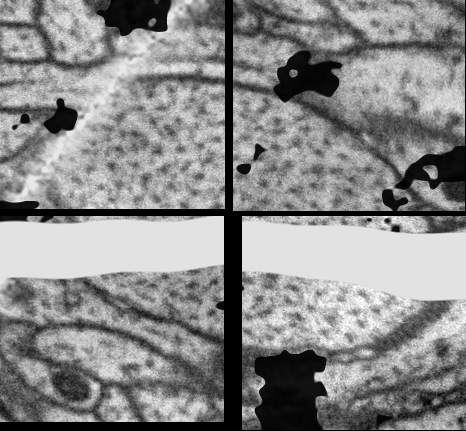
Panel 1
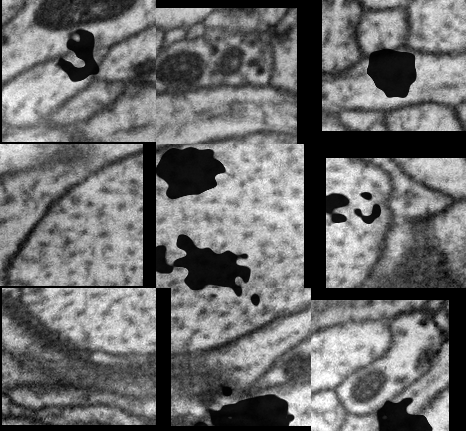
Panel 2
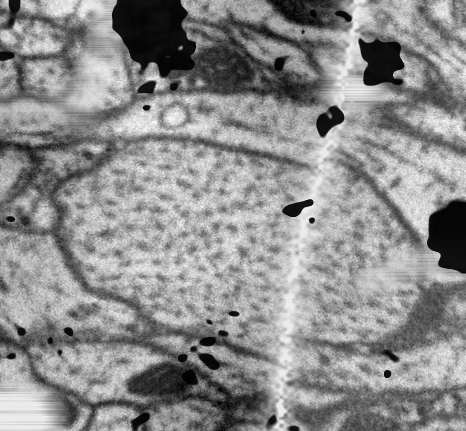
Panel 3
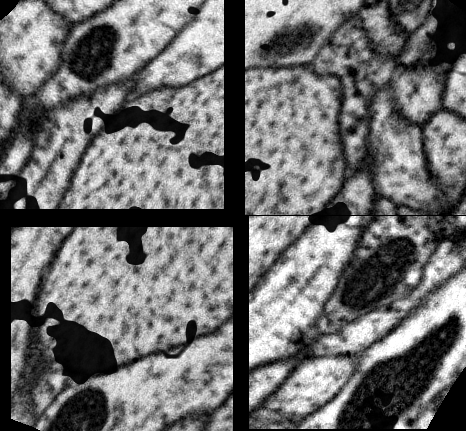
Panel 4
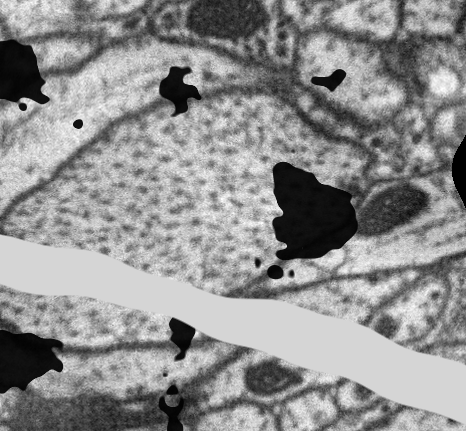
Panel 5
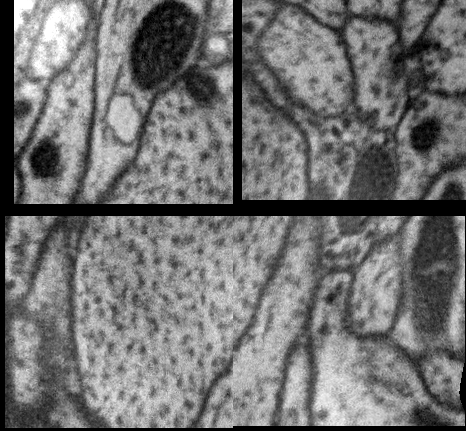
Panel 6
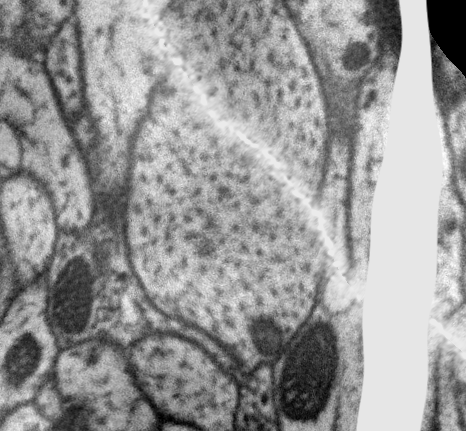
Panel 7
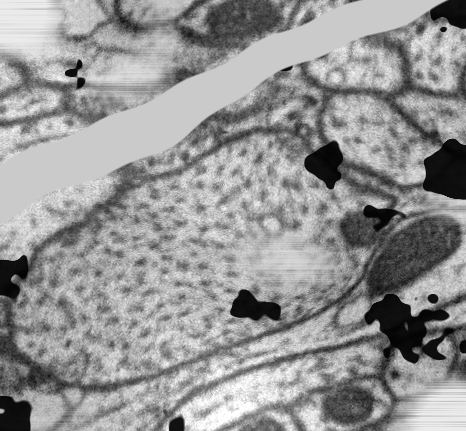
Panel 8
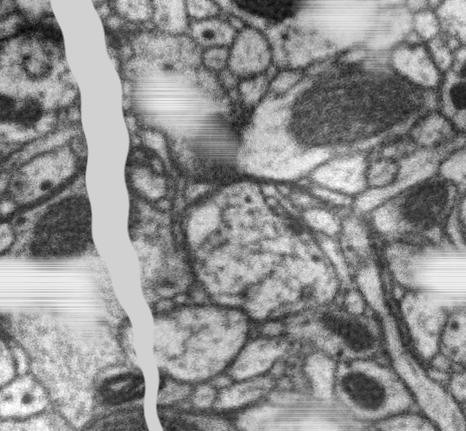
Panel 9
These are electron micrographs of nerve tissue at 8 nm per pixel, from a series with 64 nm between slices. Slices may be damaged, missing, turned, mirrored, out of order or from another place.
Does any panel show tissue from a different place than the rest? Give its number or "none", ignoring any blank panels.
9

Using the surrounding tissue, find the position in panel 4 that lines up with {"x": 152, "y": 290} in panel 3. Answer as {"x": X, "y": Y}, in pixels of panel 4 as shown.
{"x": 190, "y": 98}

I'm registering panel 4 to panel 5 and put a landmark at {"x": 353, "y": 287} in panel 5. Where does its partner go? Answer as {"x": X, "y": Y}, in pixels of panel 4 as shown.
{"x": 166, "y": 24}

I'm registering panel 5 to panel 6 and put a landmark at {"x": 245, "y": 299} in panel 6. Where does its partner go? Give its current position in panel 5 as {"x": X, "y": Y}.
{"x": 137, "y": 126}

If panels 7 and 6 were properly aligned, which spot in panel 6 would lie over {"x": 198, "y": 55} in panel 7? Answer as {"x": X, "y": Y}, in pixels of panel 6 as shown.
{"x": 170, "y": 382}

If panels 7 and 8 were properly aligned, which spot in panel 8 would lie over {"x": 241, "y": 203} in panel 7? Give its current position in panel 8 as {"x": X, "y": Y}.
{"x": 239, "y": 264}

